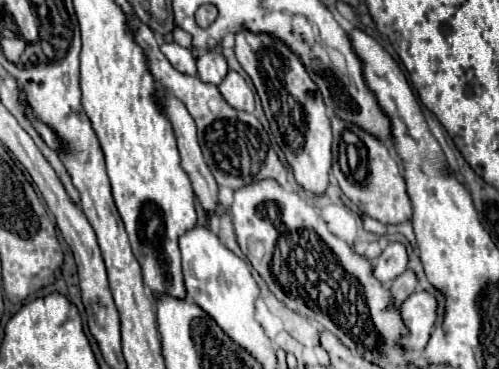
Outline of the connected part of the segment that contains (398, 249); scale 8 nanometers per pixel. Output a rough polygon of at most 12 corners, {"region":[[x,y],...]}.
{"region":[[389,243],[373,275],[389,285],[407,269],[403,243]]}

